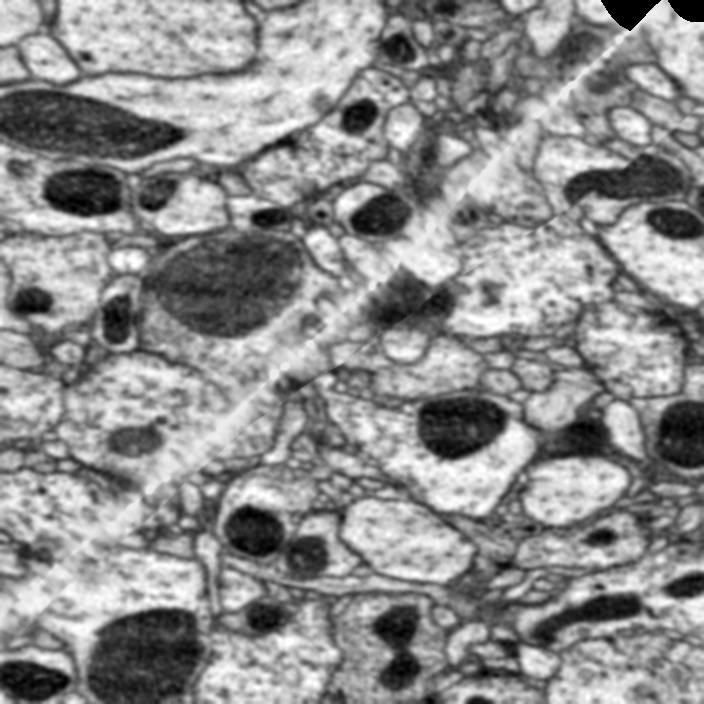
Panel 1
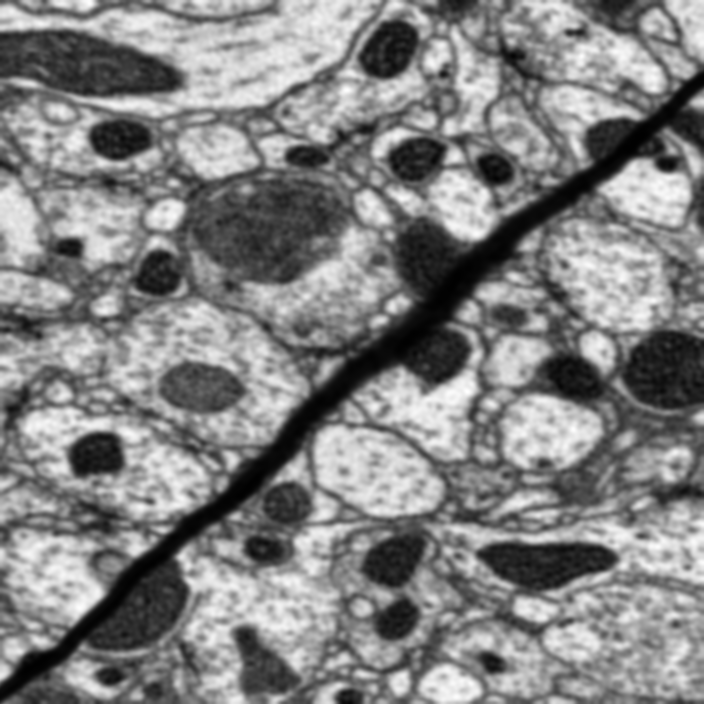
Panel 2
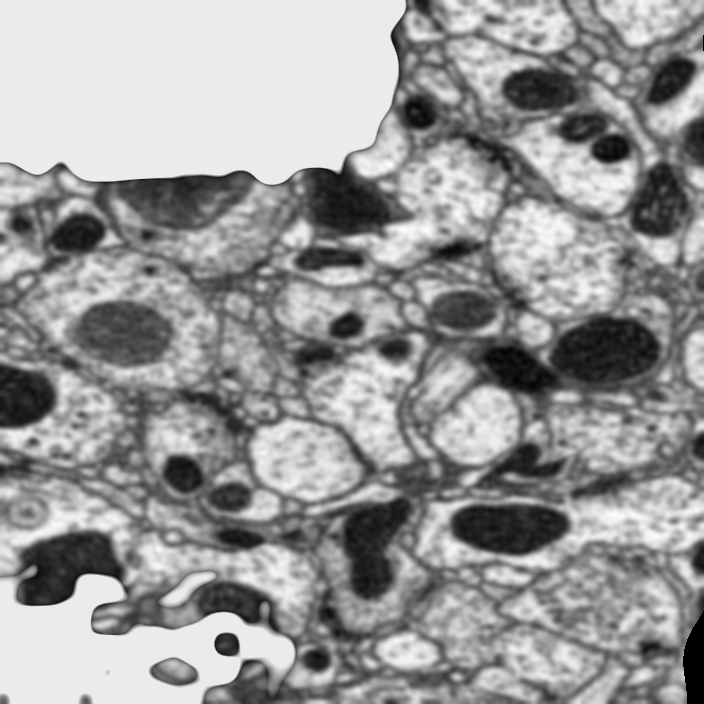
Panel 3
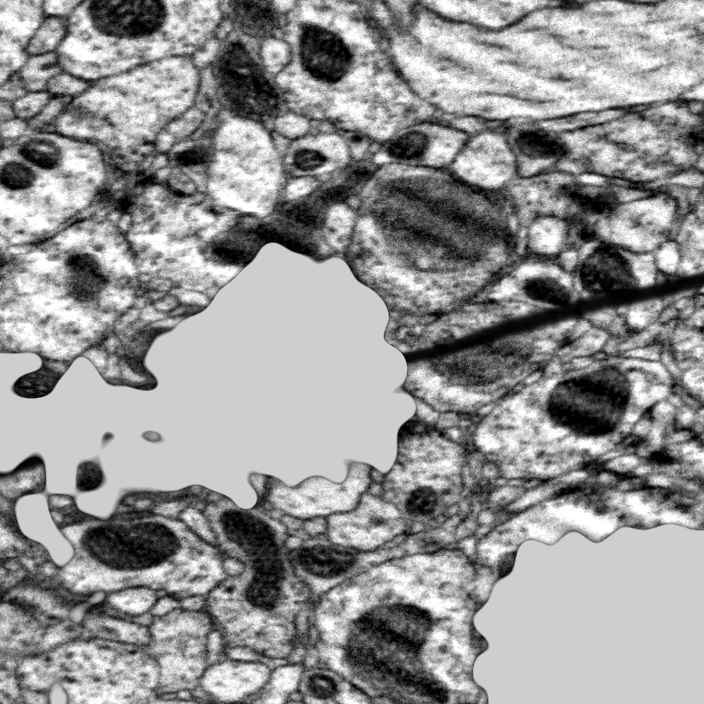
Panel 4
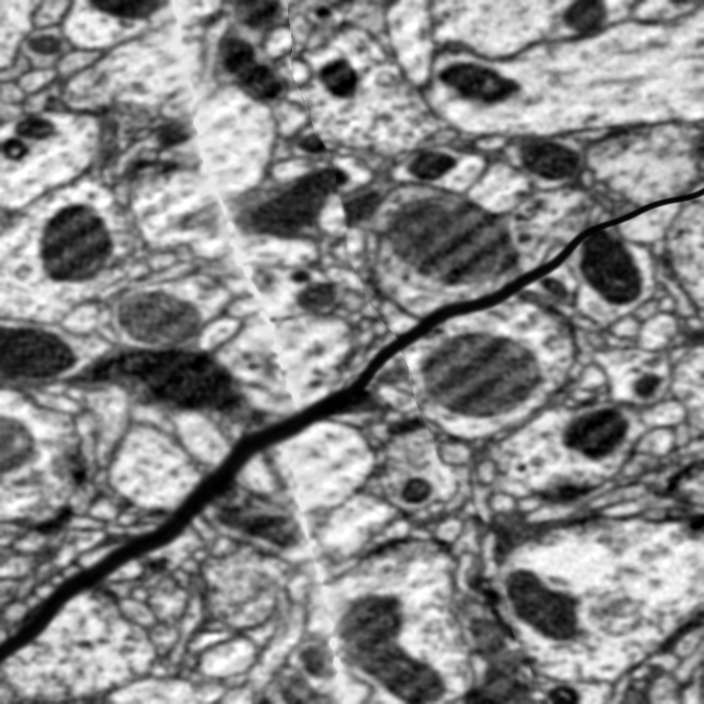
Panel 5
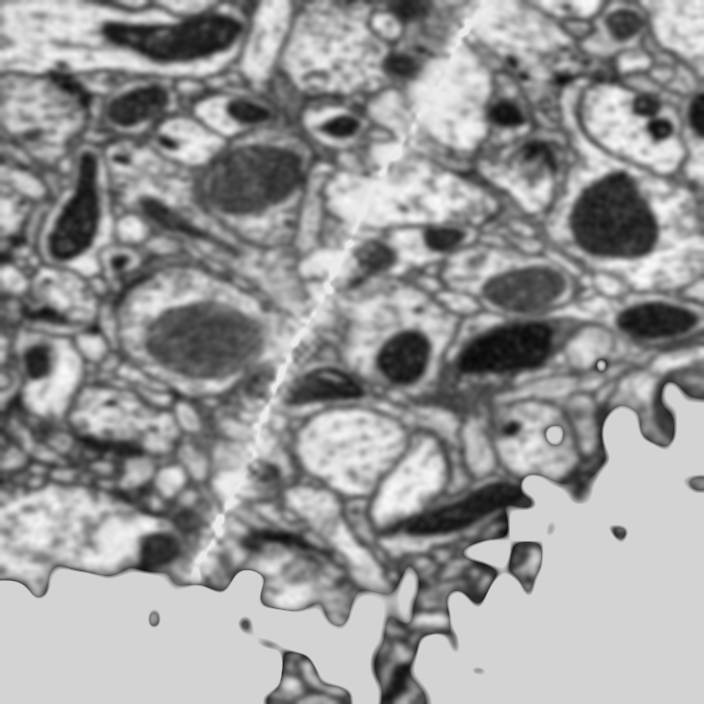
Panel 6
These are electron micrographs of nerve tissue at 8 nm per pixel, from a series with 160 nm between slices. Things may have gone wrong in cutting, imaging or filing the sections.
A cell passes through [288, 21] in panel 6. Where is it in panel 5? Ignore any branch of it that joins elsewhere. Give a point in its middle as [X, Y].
[407, 22]

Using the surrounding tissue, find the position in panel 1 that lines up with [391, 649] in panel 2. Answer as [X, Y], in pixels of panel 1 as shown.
[395, 702]

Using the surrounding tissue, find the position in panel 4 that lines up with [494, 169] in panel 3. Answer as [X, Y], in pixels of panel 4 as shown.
[129, 205]

